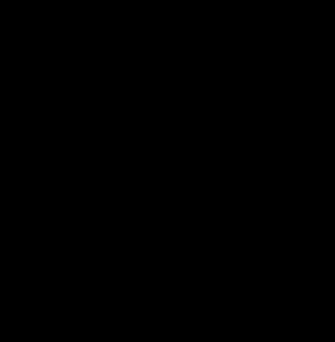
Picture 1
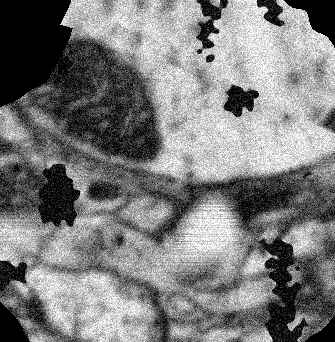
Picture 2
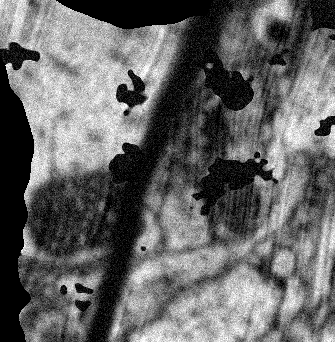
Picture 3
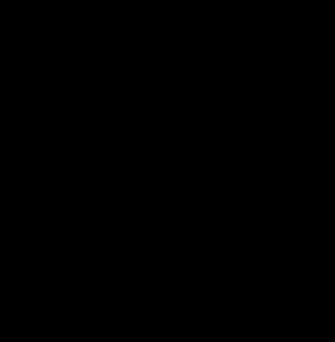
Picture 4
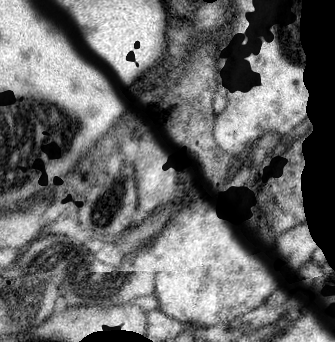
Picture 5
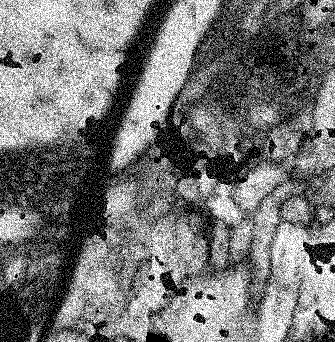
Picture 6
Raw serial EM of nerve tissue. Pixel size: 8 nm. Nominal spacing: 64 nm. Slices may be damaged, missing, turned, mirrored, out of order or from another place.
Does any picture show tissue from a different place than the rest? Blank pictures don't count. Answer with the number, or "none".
none

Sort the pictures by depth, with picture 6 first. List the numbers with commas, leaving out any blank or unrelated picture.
6, 2, 3, 5

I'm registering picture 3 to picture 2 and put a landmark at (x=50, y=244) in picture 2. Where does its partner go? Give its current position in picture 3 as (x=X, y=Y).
(x=119, y=321)

